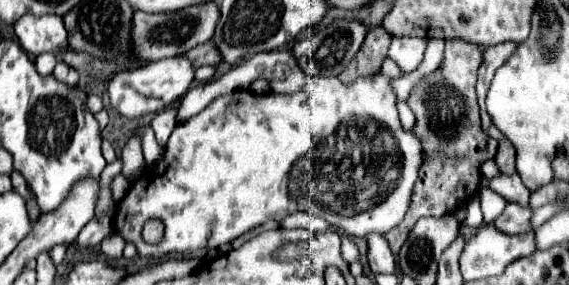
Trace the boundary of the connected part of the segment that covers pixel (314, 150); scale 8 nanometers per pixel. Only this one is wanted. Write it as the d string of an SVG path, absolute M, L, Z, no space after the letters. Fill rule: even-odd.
M377 74L373 80L371 78L359 78L353 86L343 86L339 82L339 78L313 78L307 88L303 92L297 94L253 94L249 90L233 90L229 94L217 96L215 100L211 100L207 104L205 110L201 110L199 114L191 116L189 120L181 122L179 126L175 126L167 148L165 148L165 156L161 162L147 166L141 174L141 178L129 188L129 192L125 194L125 198L119 202L117 214L113 216L113 230L125 240L135 244L137 254L145 256L145 258L161 258L167 254L187 254L187 252L195 252L199 248L217 248L223 244L229 244L231 240L239 238L241 234L253 230L255 226L277 218L279 214L293 214L293 212L311 212L323 220L327 220L333 228L343 230L349 236L357 236L357 238L365 238L371 232L377 234L385 234L391 228L399 226L407 208L409 208L409 198L411 198L411 190L413 184L417 180L417 170L421 166L421 142L417 140L417 136L412 131L405 131L399 124L399 116L397 116L397 108L395 108L395 94L389 88L389 78L385 78L383 74ZM339 160L351 160L349 166L341 168ZM151 218L161 218L165 224L165 234L163 240L159 244L147 244L141 236L143 224Z

